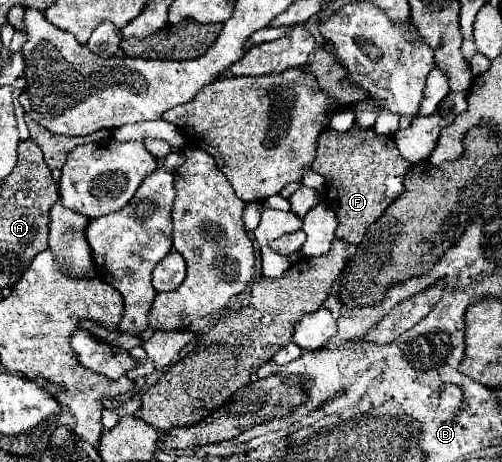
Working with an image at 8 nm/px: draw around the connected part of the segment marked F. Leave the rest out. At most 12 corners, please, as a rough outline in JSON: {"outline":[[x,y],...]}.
{"outline":[[356,124],[322,132],[336,236],[361,242],[404,192],[412,164],[394,136]]}

